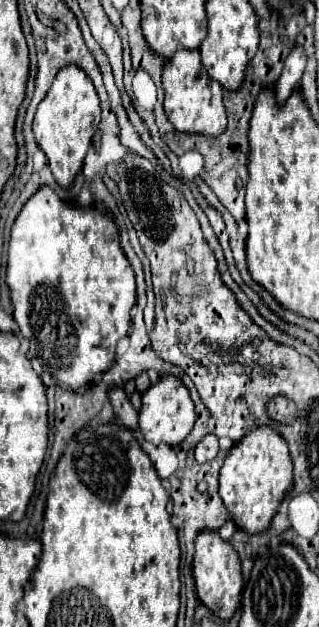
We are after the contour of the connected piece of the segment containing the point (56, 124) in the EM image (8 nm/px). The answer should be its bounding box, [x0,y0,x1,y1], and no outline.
[34,65,100,189]

